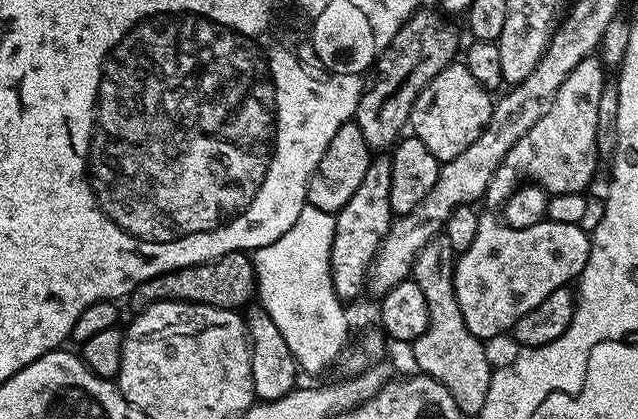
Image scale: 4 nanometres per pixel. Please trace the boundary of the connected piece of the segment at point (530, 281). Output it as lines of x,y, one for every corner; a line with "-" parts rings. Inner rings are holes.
548,218
540,220
535,226
526,228
509,228
509,236
488,236
484,231
475,234
475,242
467,246
467,250
456,257
453,270
453,285
459,302
459,310
463,310
463,322
467,322
467,330
475,334
483,342
490,342
496,336
508,333
527,314
527,310
535,310
551,290
572,285
580,277
589,261
588,231
584,232
581,224
555,222

